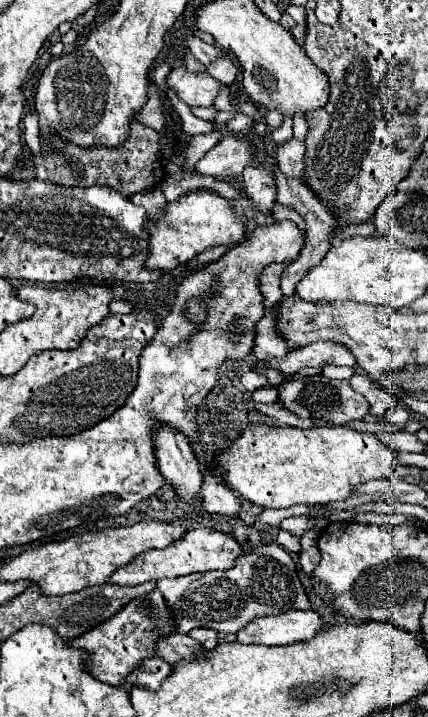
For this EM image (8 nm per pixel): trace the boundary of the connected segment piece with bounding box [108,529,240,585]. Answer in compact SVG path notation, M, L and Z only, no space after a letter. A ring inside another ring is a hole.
M194 529L186 531L178 541L174 541L174 545L168 545L166 549L152 549L140 553L134 561L130 561L130 565L126 565L126 569L118 569L118 573L112 573L108 583L142 585L146 581L160 581L166 577L182 577L212 569L230 569L238 555L240 555L240 545L230 535L214 529Z

